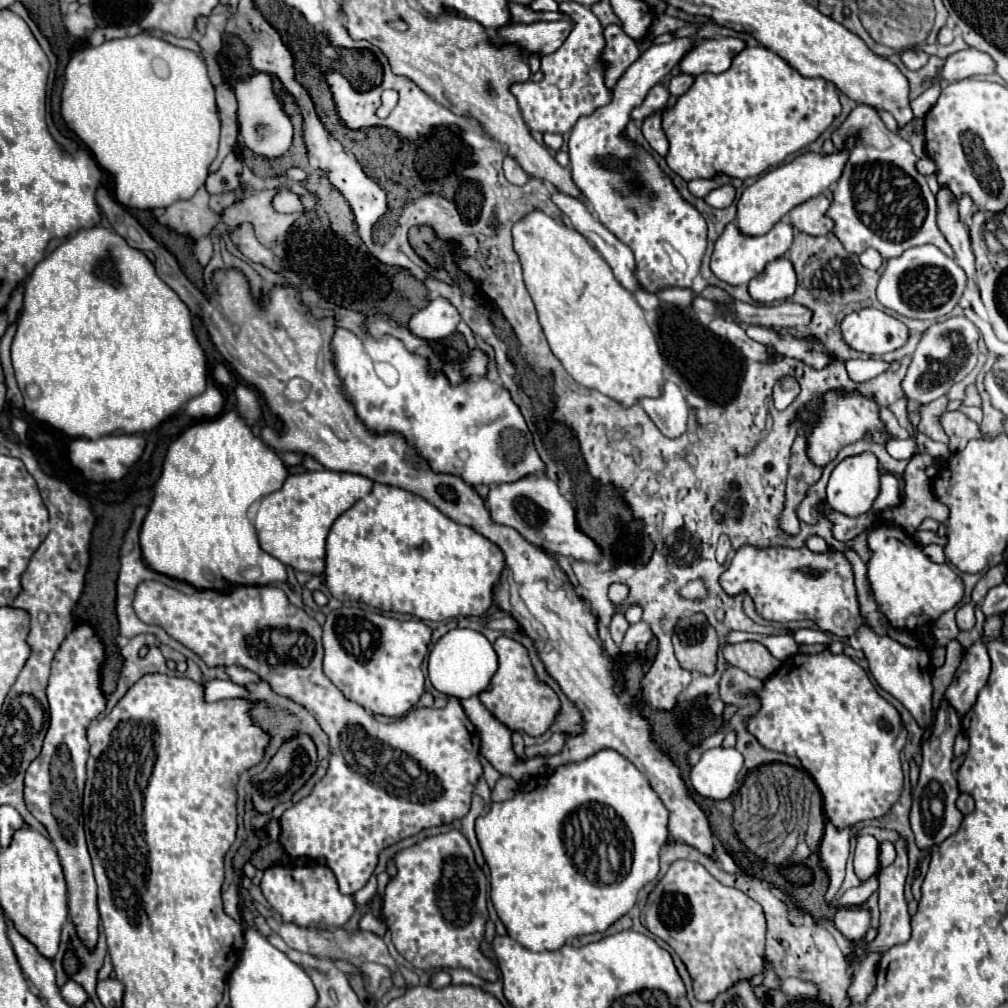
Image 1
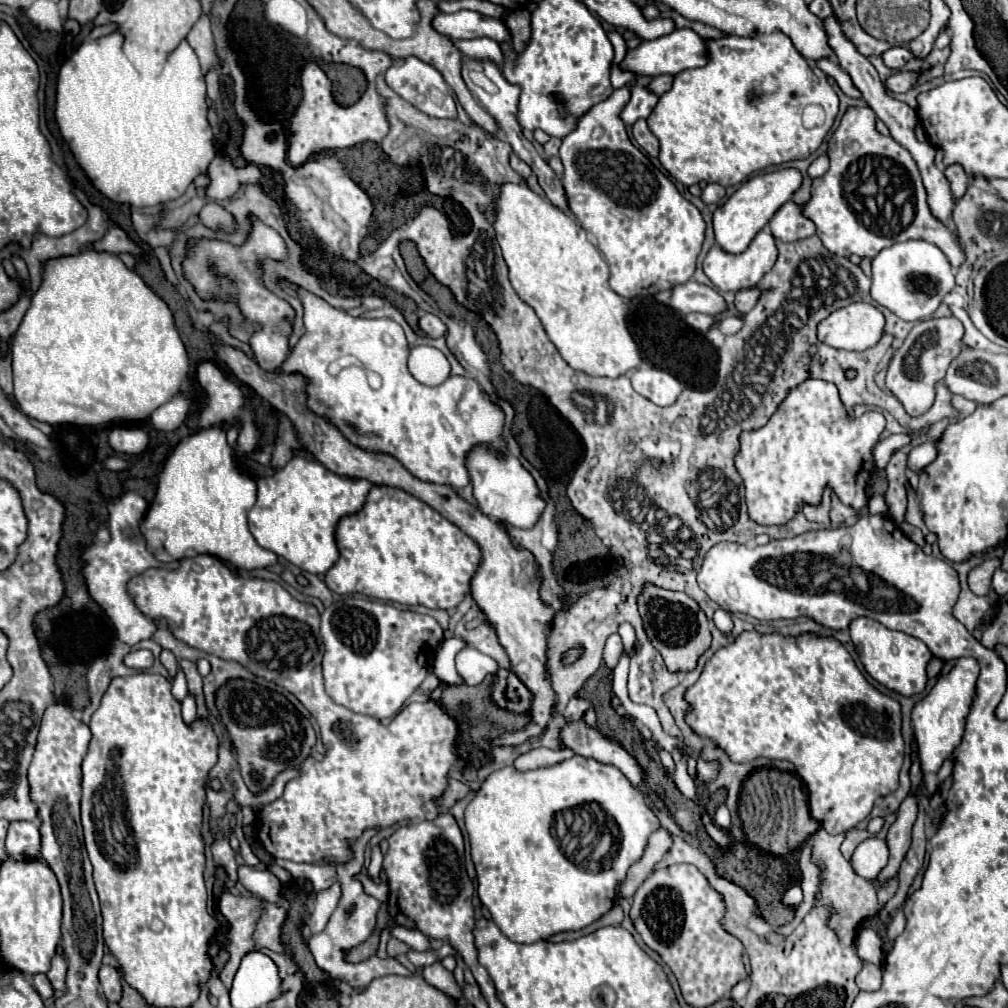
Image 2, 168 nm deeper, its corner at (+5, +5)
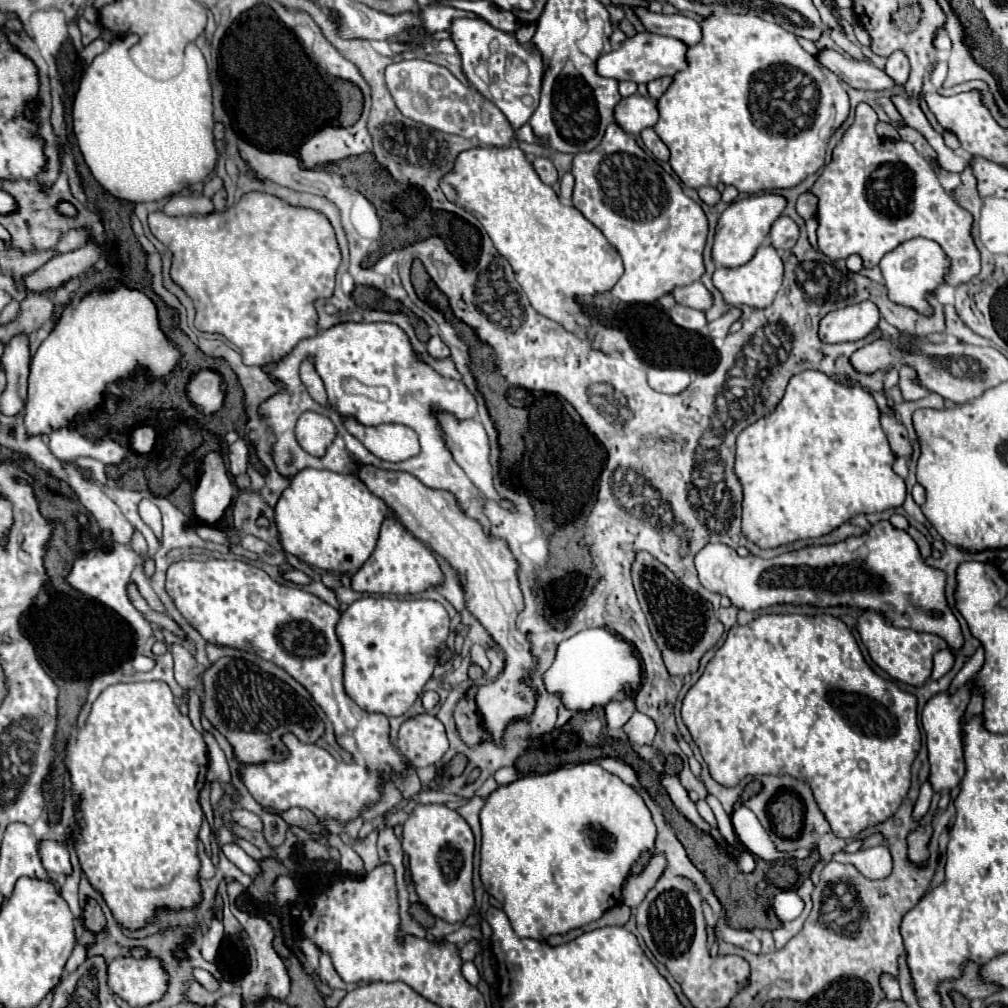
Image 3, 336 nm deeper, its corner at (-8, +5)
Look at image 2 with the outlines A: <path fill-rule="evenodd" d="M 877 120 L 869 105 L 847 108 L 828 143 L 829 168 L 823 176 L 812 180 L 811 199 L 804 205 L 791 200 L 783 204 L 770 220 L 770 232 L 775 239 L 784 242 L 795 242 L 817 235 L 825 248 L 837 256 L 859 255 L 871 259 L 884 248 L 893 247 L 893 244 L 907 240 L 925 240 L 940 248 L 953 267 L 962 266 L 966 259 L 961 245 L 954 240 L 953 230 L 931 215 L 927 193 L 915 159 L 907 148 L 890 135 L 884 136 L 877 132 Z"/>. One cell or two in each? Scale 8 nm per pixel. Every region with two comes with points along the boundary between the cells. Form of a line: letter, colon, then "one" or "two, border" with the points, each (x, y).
A: two, border (804, 205), (802, 211), (814, 224), (816, 234)

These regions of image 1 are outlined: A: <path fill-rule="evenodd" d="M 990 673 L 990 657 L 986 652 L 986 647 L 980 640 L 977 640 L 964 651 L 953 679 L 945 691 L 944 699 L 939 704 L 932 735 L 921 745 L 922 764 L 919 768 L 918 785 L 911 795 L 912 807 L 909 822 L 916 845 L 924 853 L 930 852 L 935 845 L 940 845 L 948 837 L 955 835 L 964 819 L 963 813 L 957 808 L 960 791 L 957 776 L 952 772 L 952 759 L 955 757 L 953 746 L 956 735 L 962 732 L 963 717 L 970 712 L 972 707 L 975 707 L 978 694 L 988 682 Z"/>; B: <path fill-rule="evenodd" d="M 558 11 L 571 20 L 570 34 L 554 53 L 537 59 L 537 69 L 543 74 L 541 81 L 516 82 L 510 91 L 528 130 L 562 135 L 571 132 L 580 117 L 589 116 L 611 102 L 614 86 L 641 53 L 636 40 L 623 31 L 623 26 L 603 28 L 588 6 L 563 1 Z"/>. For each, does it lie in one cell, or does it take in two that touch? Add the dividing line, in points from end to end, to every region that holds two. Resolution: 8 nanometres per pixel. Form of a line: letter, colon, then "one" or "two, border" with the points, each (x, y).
A: two, border (944, 698), (954, 710), (961, 721)
B: two, border (604, 28), (602, 34), (605, 44), (601, 58), (605, 64), (605, 83), (612, 88)

